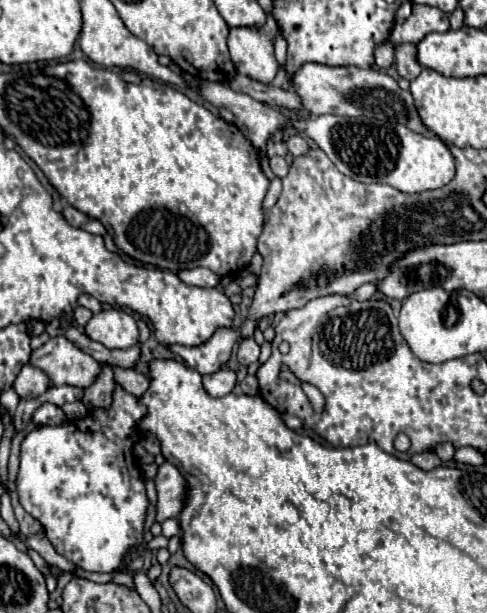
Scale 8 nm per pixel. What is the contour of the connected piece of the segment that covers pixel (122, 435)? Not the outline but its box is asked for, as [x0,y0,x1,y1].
[16,386,148,572]

